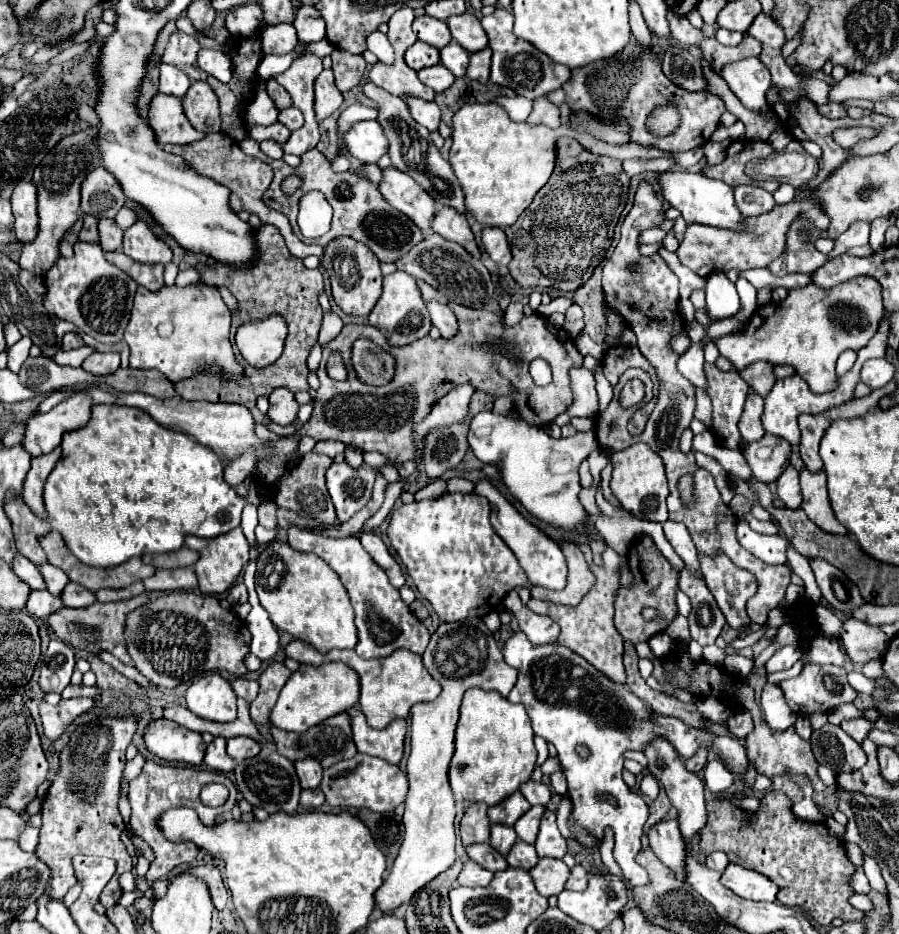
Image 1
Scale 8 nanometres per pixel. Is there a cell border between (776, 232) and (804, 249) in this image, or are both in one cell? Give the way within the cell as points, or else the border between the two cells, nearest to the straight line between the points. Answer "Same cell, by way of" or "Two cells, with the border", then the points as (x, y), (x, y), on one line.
Two cells, with the border (768, 267), (786, 251), (787, 231), (796, 220), (807, 220), (823, 233)

